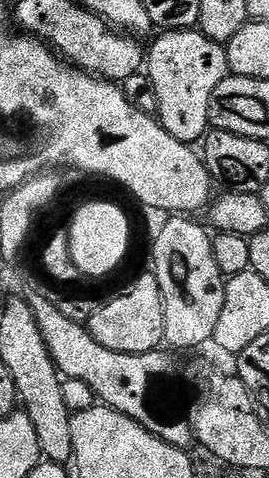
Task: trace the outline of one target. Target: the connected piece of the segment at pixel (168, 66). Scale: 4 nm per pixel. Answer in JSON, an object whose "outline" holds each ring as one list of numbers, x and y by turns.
{"outline":[[201,31,163,32,149,48,145,56,145,72,151,75,151,88,155,91,155,104,159,107,157,119,163,128,173,134,183,144,194,145,202,141,209,131,209,102,213,102,213,90,221,86,221,82,229,74,226,47,213,42]]}

